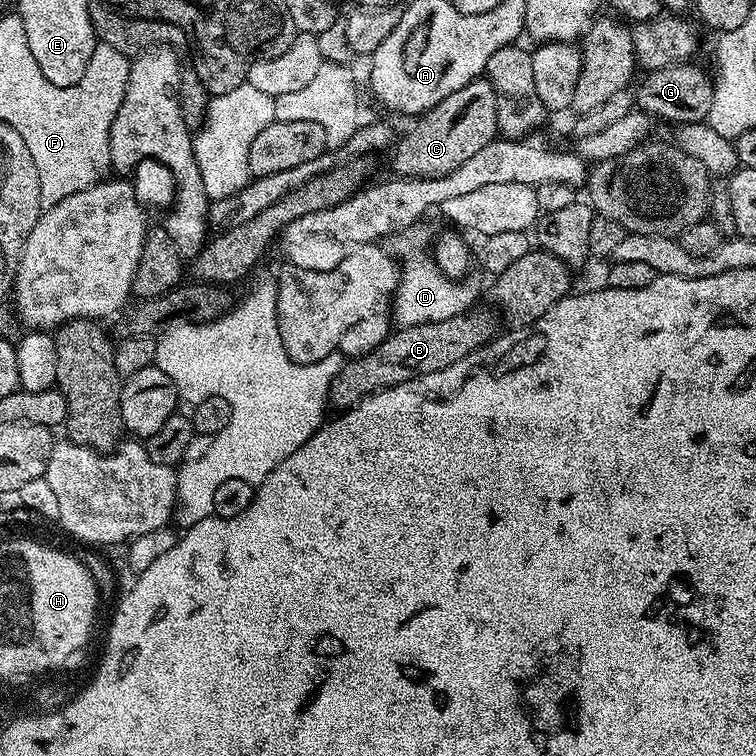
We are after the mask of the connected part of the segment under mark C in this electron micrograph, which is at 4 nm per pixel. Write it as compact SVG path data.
M487 78L471 80L466 86L462 86L462 90L454 90L454 94L442 98L442 102L438 102L438 106L434 106L428 112L421 112L418 119L413 124L416 125L414 125L405 136L402 136L399 139L399 142L394 148L396 157L393 158L392 164L398 171L400 171L397 173L399 173L401 177L421 176L422 178L434 178L435 176L445 176L446 174L450 174L450 170L458 170L458 166L462 166L462 162L466 162L466 158L471 158L475 152L482 150L482 146L486 146L491 140L497 139L500 131L500 127L498 126L498 98L496 97L496 91L494 90L491 80Z

